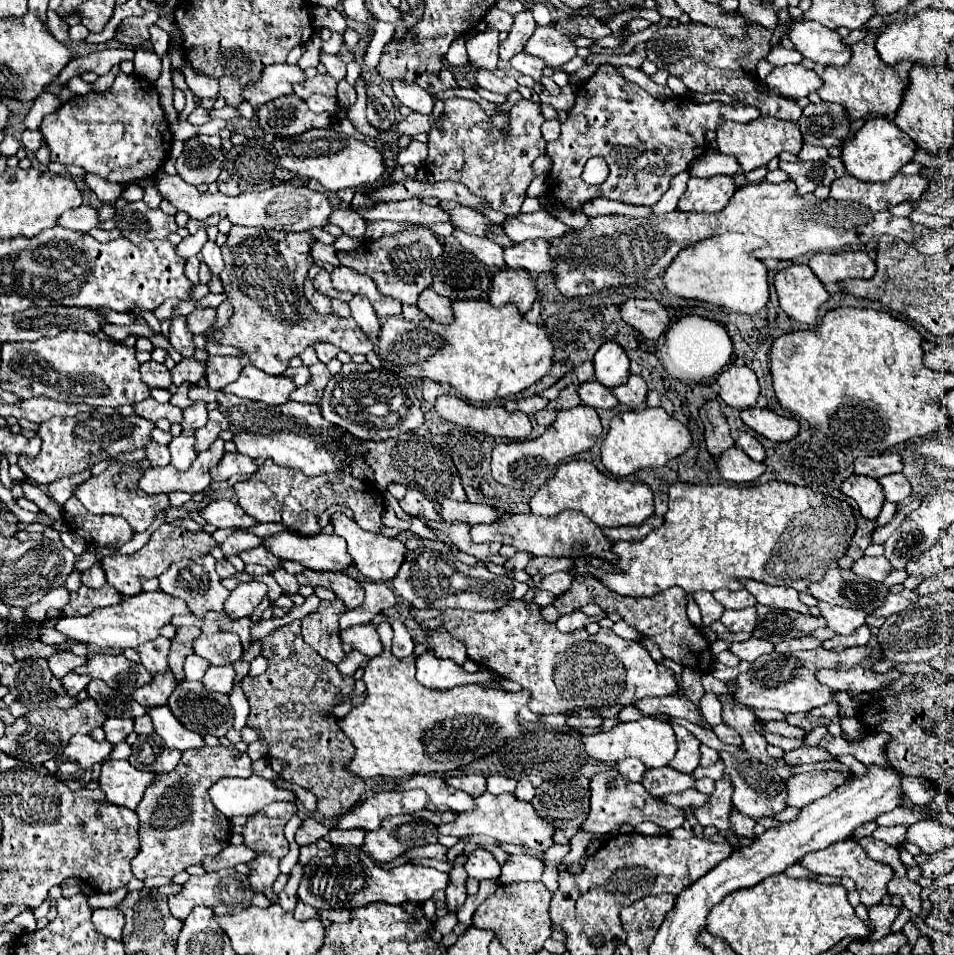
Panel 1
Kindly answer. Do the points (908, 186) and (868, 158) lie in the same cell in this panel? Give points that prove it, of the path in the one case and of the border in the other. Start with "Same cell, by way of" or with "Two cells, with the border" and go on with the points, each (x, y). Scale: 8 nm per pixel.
Two cells, with the border (846, 172), (856, 177), (856, 179), (860, 179), (860, 181), (876, 183), (889, 181), (890, 179), (892, 179), (892, 177), (895, 177), (900, 172)

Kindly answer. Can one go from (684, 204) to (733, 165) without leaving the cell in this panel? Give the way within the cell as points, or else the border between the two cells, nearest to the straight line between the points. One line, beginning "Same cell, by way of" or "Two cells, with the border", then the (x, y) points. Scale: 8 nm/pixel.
Two cells, with the border (691, 176), (703, 178), (708, 178), (714, 175), (721, 174), (732, 176)

